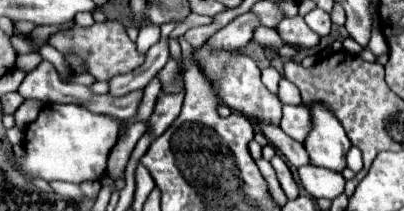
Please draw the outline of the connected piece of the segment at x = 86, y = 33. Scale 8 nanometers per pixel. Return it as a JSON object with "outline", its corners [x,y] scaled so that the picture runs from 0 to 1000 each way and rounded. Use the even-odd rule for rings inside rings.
{"outline":[[[257,104],[257,114],[233,114],[223,133],[203,133],[203,123],[183,123],[173,152],[149,152],[124,171],[119,190],[124,218],[134,218],[139,237],[149,237],[158,265],[168,246],[193,256],[213,303],[218,303],[218,341],[228,360],[238,360],[238,379],[272,379],[282,351],[312,351],[337,332],[342,313],[356,303],[356,256],[347,256],[337,237],[337,209],[317,180],[312,133],[297,104]]]}

